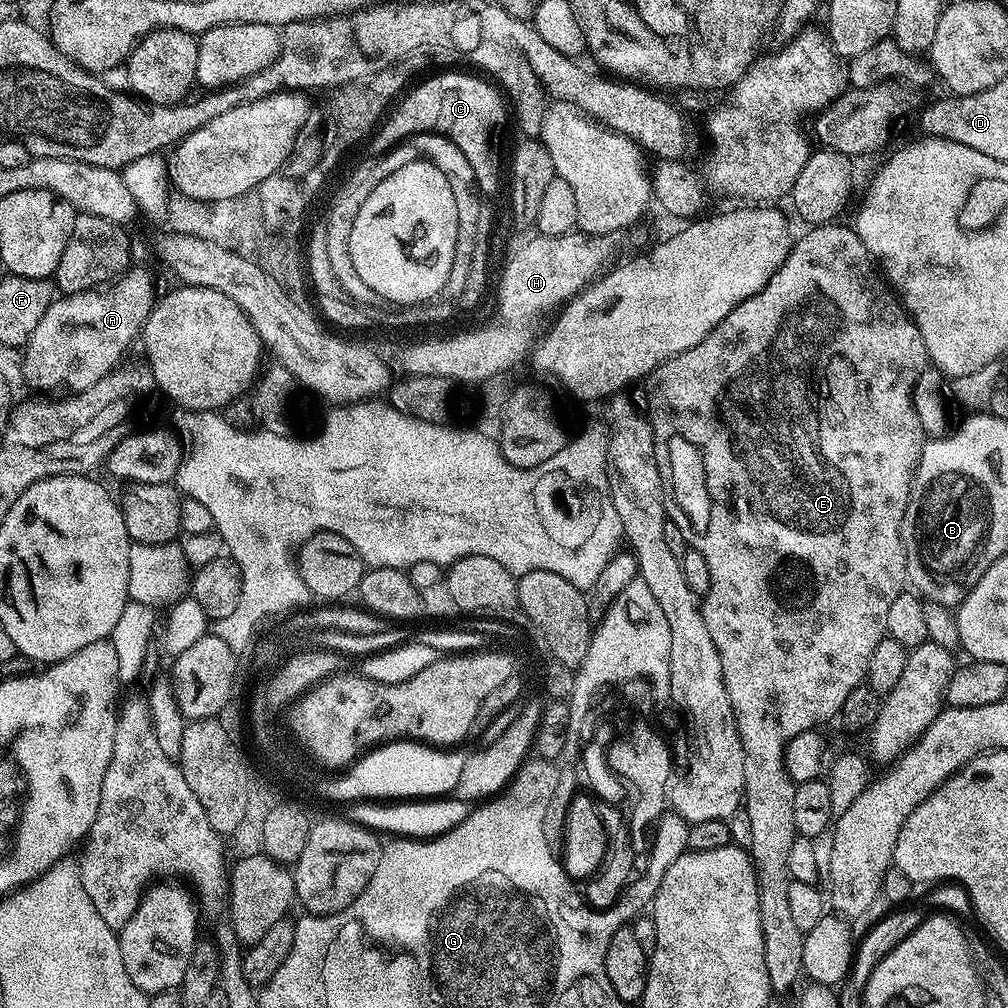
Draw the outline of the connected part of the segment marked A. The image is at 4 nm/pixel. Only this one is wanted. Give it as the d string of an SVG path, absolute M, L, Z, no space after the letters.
M133 267L123 276L111 281L107 286L91 292L79 292L73 296L61 295L53 299L52 304L42 314L34 334L30 334L28 343L22 349L24 365L20 372L32 388L68 388L72 392L81 392L94 382L98 382L110 373L125 359L124 351L132 344L132 339L144 331L144 323L152 313L152 306L158 299L158 291L152 285L152 276L144 268Z

